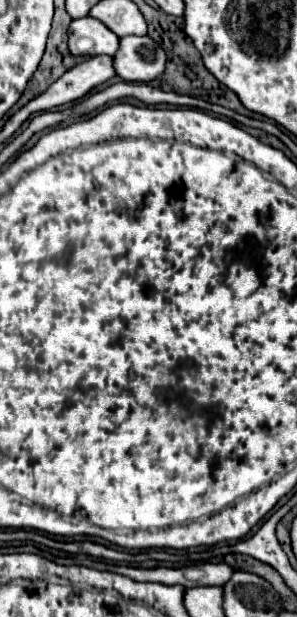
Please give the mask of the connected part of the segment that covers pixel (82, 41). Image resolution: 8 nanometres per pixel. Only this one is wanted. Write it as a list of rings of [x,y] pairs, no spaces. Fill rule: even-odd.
[[[90,16],[72,20],[68,26],[68,50],[72,56],[114,56],[116,50],[98,52],[92,48],[118,48],[118,36],[110,32],[100,20],[92,20]]]

